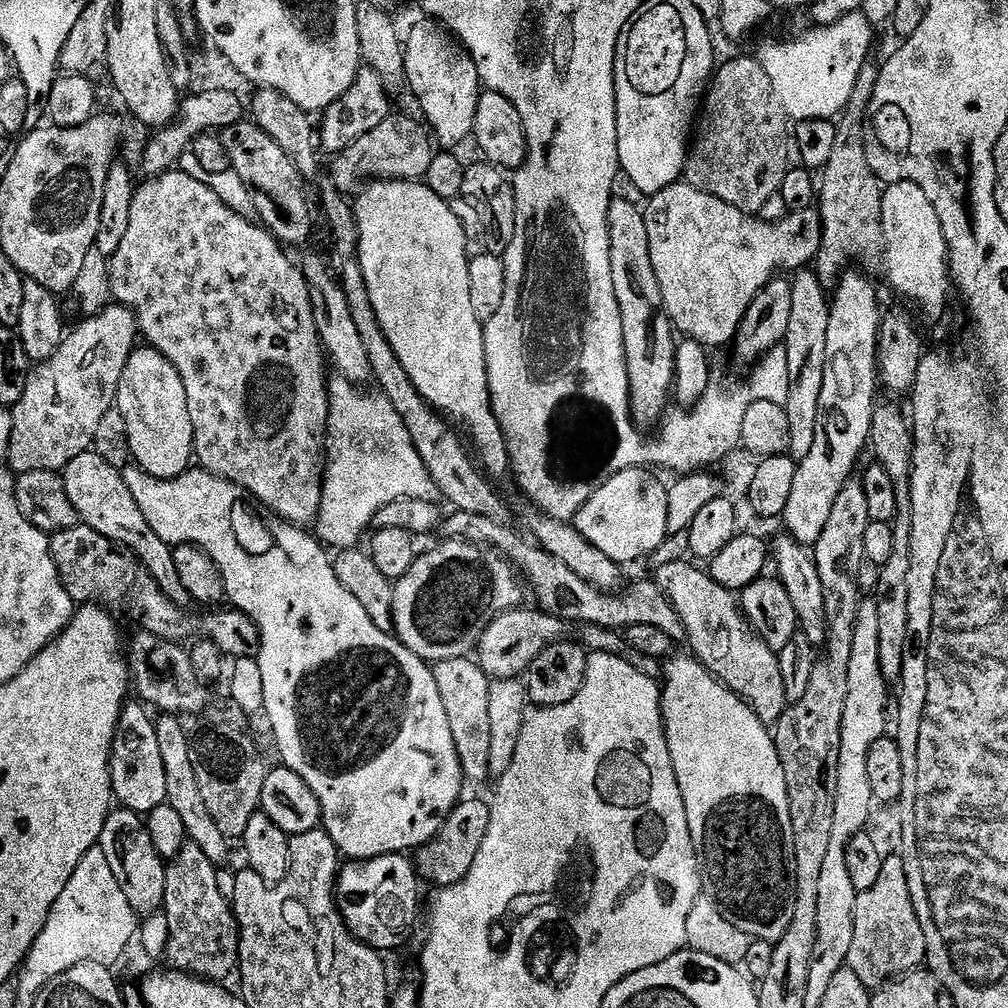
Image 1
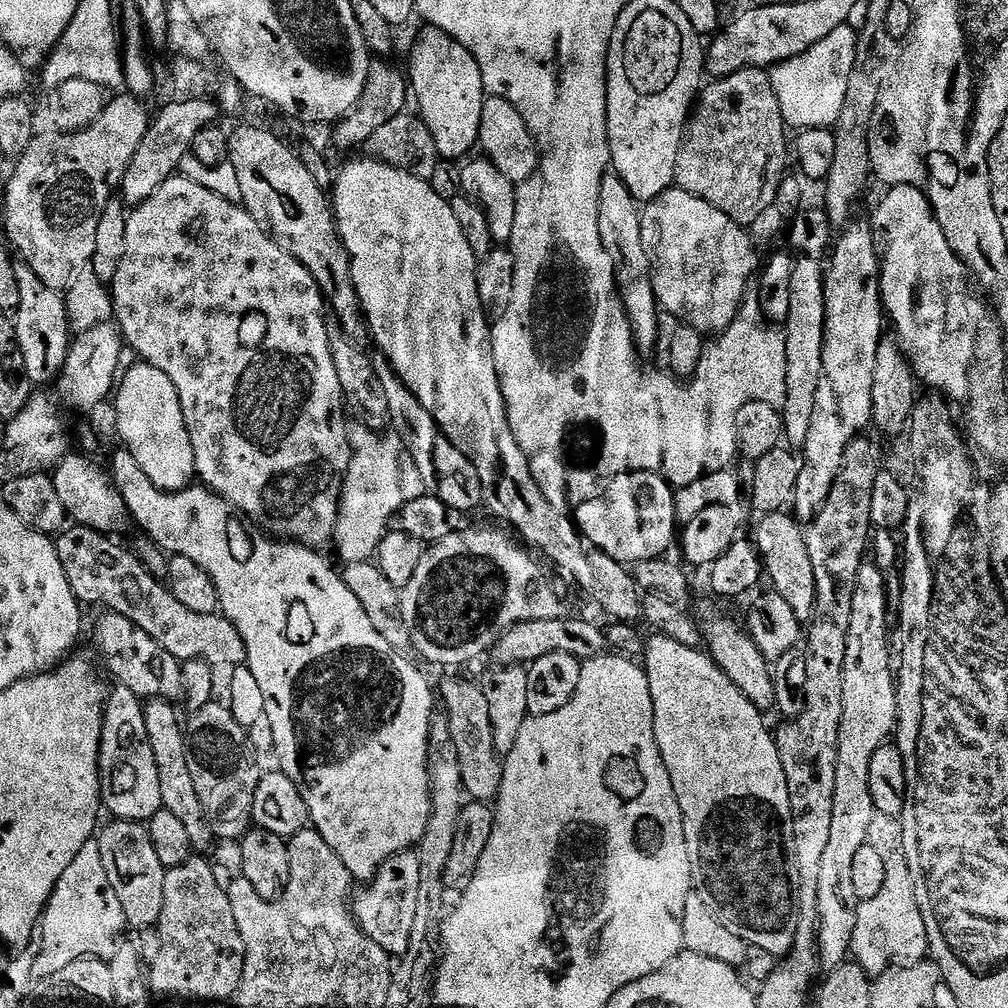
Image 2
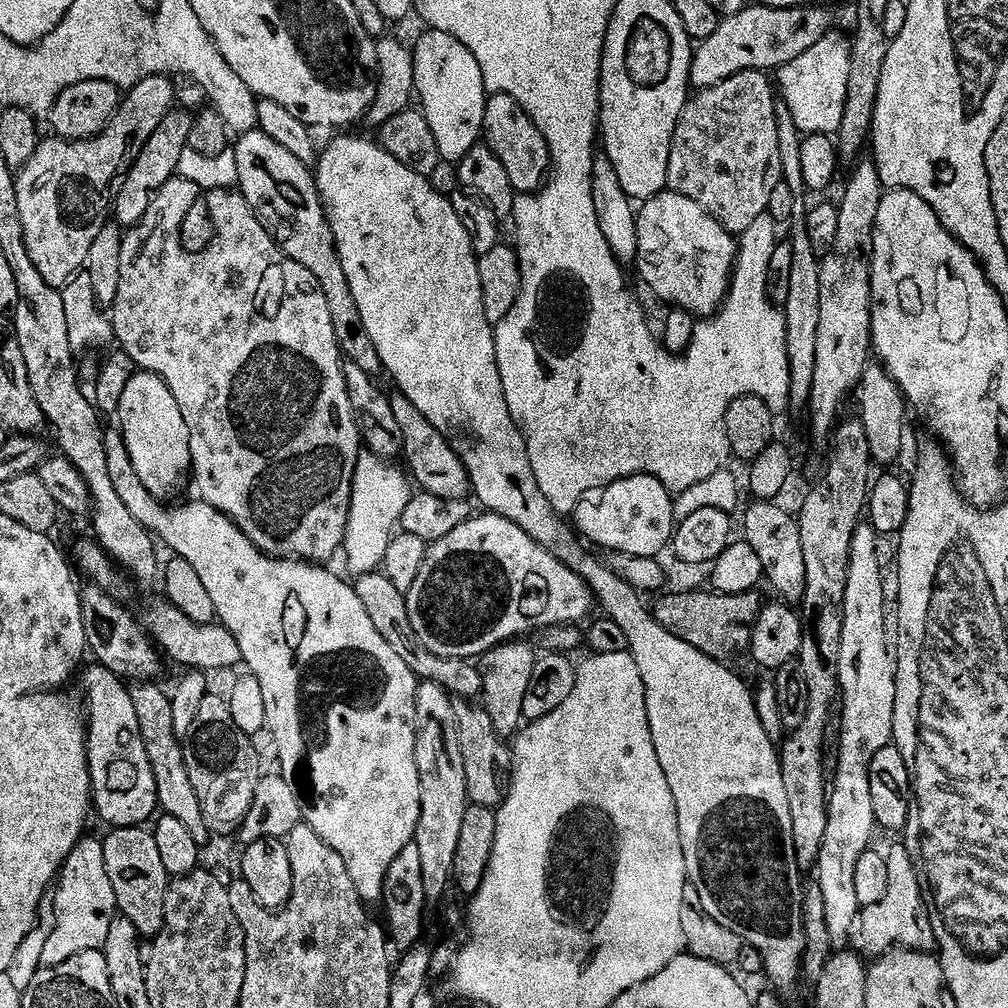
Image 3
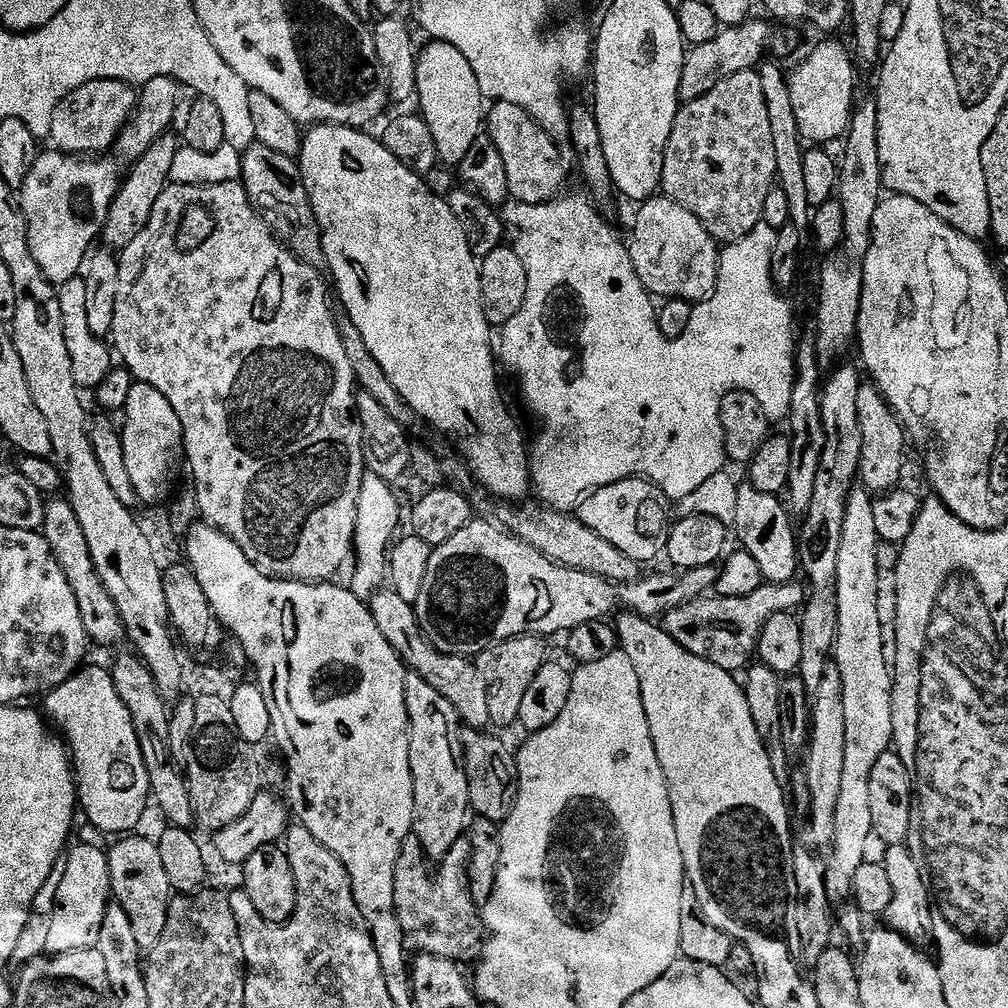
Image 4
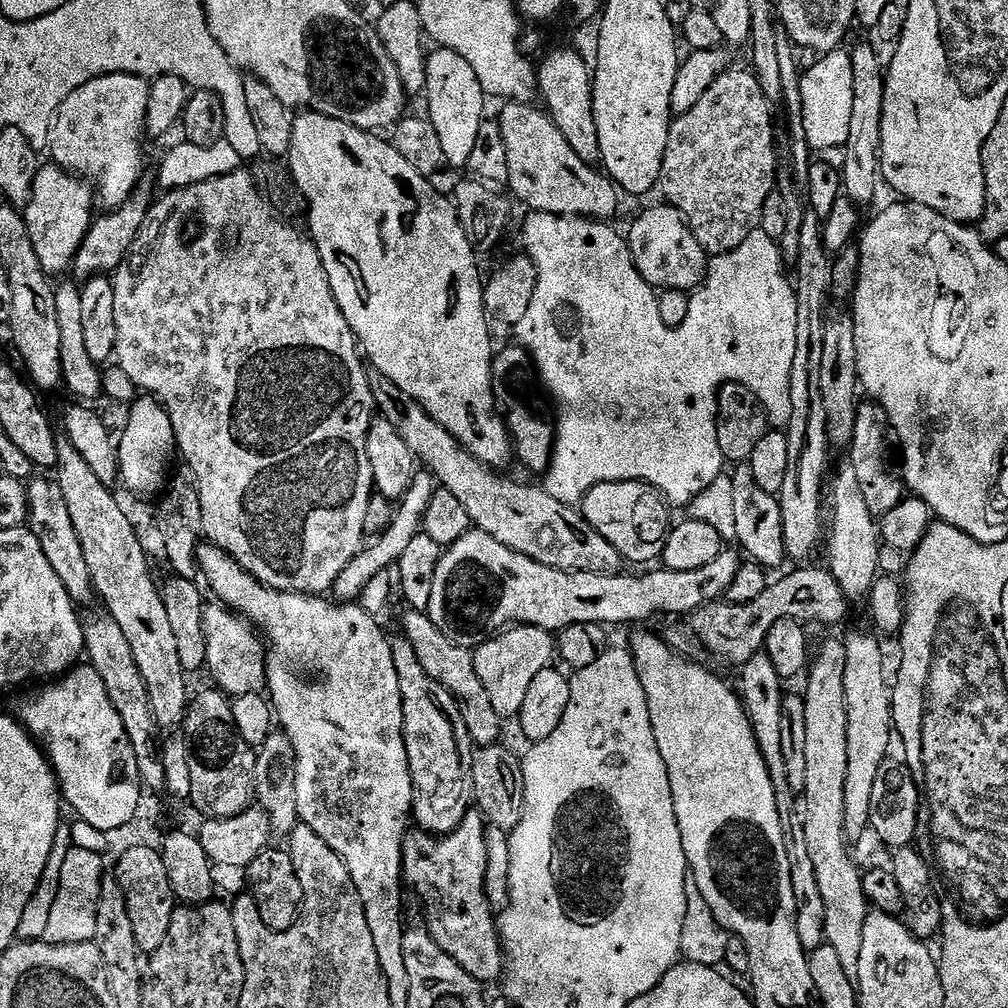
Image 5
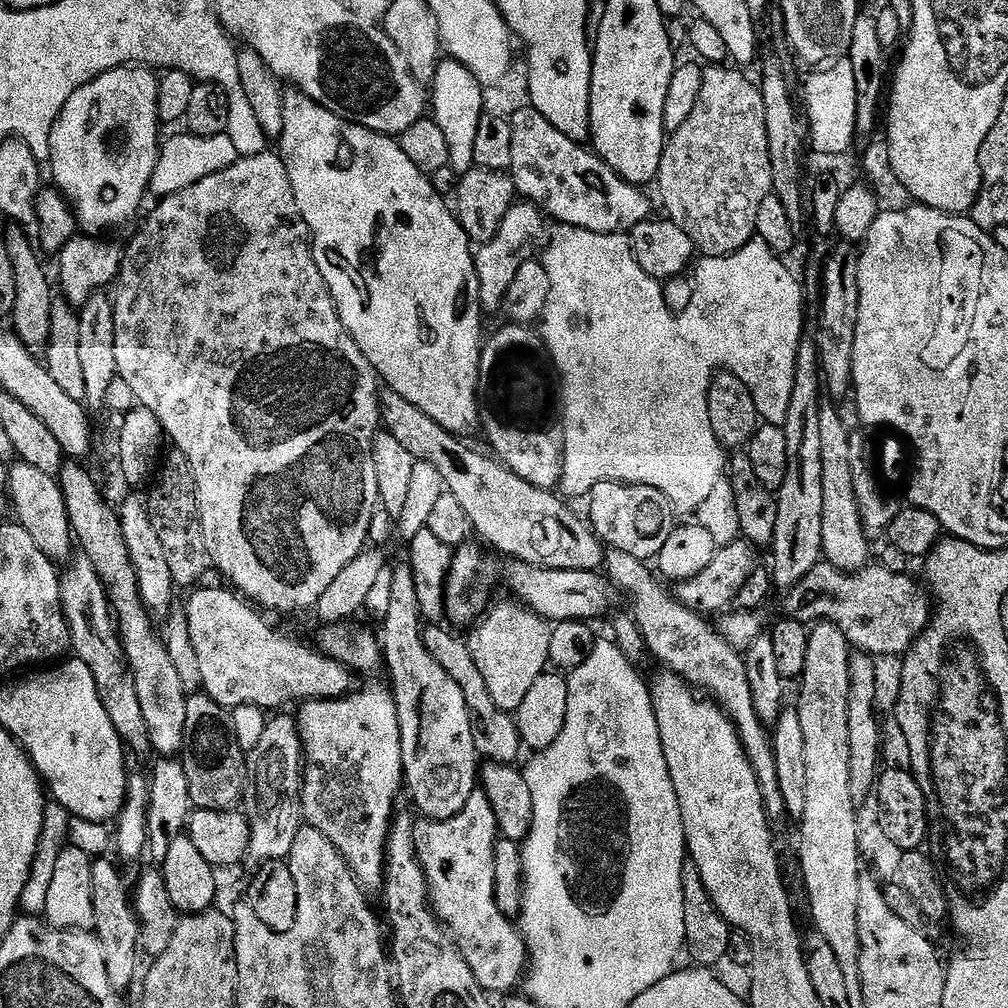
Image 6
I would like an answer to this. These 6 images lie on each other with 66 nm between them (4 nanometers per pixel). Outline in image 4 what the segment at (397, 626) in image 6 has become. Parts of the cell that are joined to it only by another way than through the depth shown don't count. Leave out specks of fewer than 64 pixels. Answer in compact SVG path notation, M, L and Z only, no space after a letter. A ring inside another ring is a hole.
M409 674L406 678L406 708L410 770L414 778L412 831L428 858L436 862L453 850L470 824L470 790L464 761L465 729L459 712L421 676Z

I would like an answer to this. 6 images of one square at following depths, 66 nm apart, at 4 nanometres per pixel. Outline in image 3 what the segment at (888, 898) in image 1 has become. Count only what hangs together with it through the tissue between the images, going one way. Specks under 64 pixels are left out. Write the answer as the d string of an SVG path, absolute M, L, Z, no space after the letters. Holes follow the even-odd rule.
M903 843L901 844L894 845L886 852L886 874L890 877L890 886L886 886L886 898L882 898L882 902L874 902L874 906L863 909L858 921L861 946L868 952L876 952L875 954L893 950L936 948L936 935L918 882L913 853Z

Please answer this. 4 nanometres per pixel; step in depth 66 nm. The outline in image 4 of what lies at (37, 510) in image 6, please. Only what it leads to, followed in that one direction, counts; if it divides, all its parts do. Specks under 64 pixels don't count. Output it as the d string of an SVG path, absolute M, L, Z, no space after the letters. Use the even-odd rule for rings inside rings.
M52 498L45 503L42 534L58 566L62 566L62 574L66 574L66 582L70 582L70 590L74 590L74 598L78 598L78 614L82 618L82 626L86 630L89 641L93 645L116 644L120 639L123 641L126 629L118 612L118 606L114 606L114 598L110 598L110 590L106 590L106 586L102 586L102 578L98 578L94 558L90 558L90 546L86 546L86 534L82 534L78 514L74 514L67 499Z

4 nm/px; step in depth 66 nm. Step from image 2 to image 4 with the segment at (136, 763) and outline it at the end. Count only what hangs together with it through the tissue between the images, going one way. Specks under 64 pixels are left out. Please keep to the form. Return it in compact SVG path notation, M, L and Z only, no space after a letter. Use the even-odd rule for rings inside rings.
M81 667L66 682L47 693L43 697L43 711L62 733L70 749L76 773L78 804L83 815L85 812L89 822L100 832L132 834L139 829L136 827L148 804L150 808L150 774L142 758L134 718L130 718L130 710L114 686L111 671L107 667L88 667Z

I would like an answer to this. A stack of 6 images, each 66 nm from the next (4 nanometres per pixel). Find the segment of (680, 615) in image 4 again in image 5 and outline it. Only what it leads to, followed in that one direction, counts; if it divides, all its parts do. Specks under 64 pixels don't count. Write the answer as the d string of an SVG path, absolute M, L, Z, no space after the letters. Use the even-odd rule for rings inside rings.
M796 566L789 576L784 576L781 580L773 579L769 583L766 590L762 590L762 594L758 594L758 598L754 598L754 602L742 602L741 604L729 604L727 602L717 602L715 604L707 604L702 606L697 612L692 613L690 623L692 623L692 632L700 639L700 644L704 648L709 648L716 656L721 656L724 660L736 666L743 666L756 652L761 651L764 647L764 639L768 637L770 626L774 626L774 622L782 622L783 620L799 620L812 624L840 624L848 616L848 607L850 601L844 595L842 586L835 580L831 571L827 567L821 568L802 568L806 566Z

